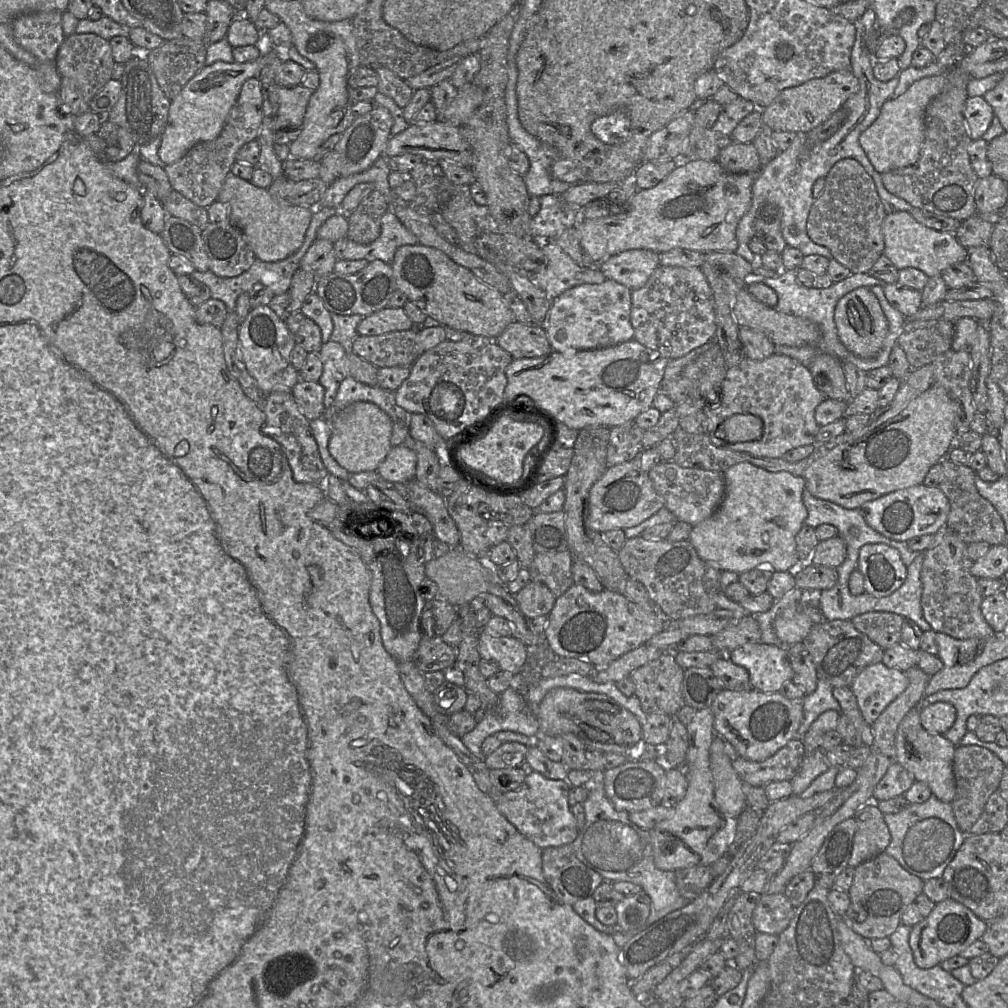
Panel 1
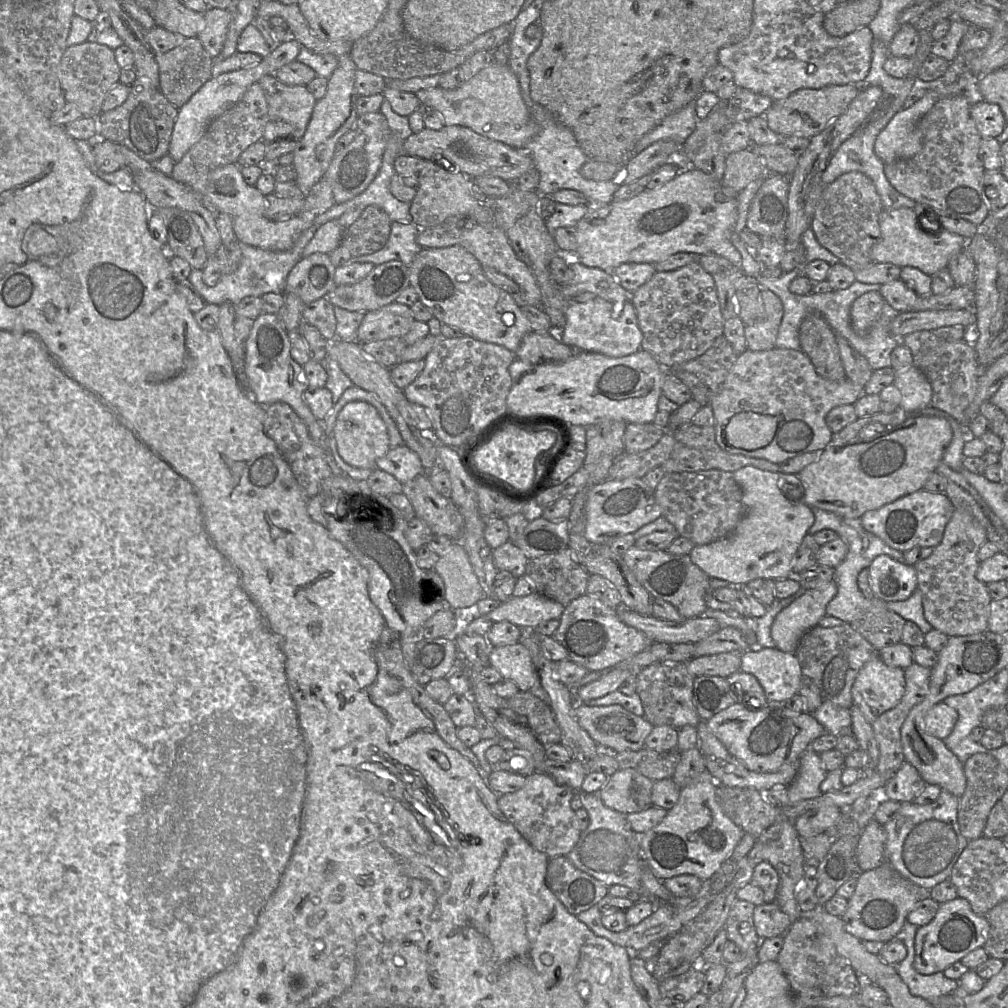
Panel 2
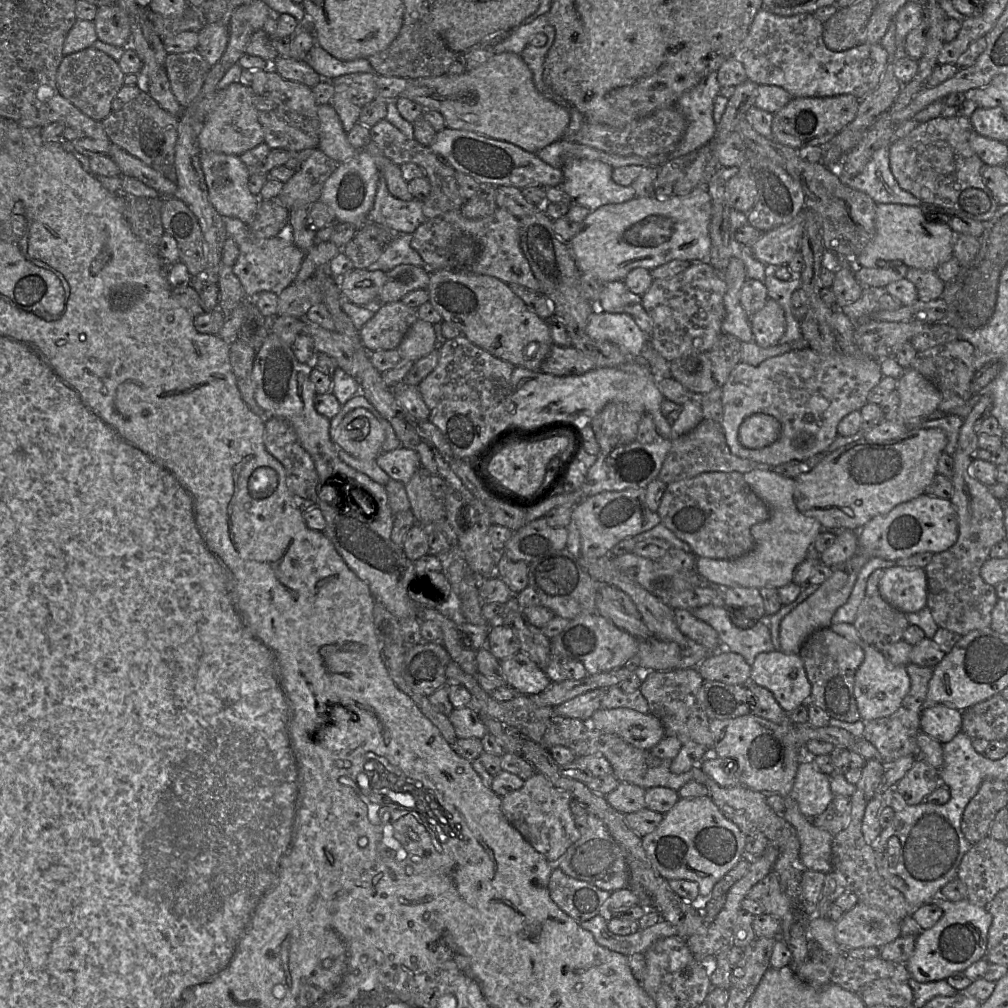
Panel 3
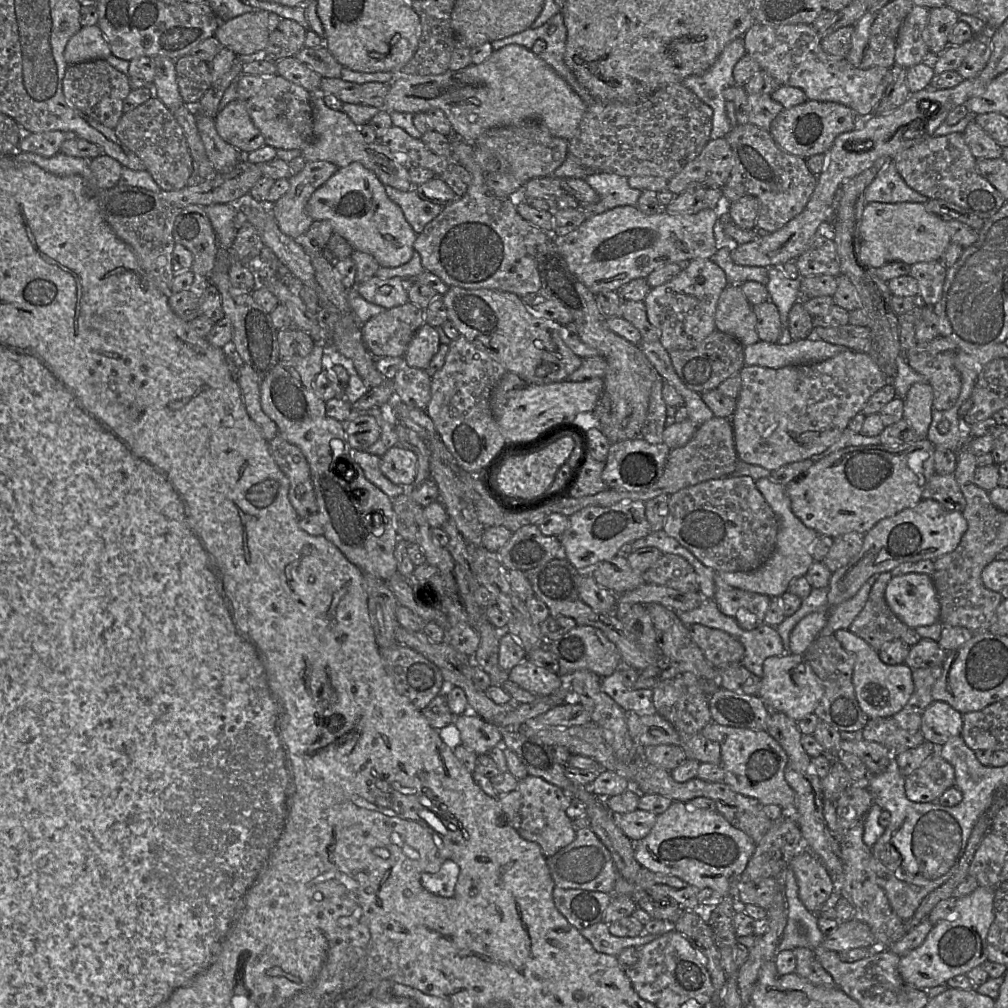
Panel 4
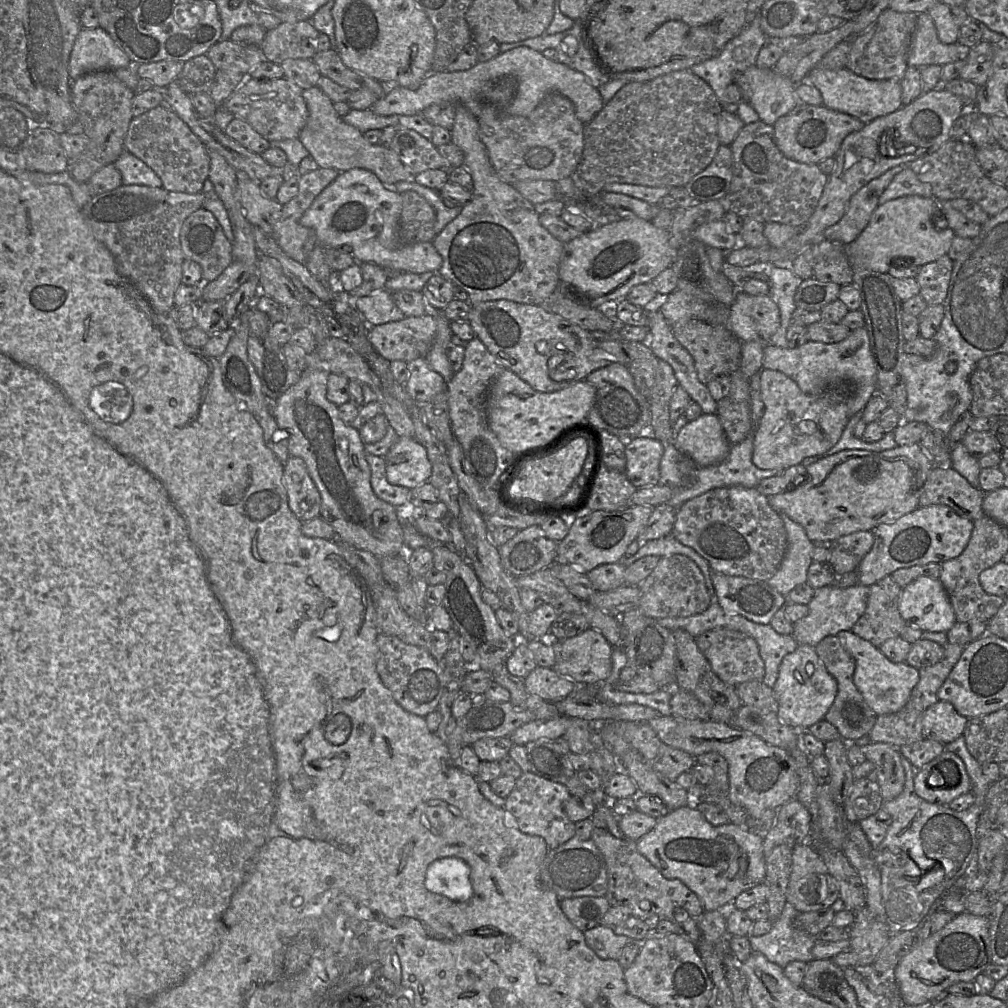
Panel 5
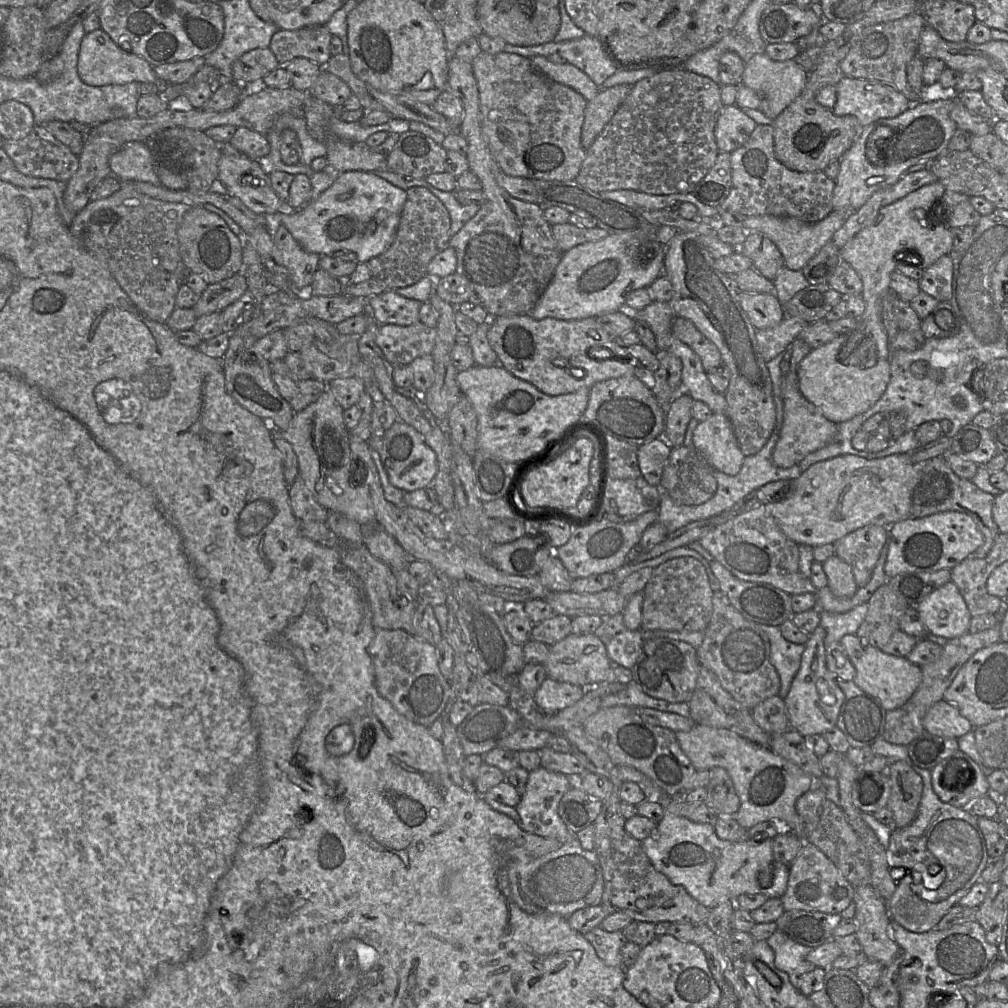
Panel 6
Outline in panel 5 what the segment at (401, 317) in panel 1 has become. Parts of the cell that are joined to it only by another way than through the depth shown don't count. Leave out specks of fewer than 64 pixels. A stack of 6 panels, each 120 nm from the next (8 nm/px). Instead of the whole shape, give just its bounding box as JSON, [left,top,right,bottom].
[369,315,436,362]

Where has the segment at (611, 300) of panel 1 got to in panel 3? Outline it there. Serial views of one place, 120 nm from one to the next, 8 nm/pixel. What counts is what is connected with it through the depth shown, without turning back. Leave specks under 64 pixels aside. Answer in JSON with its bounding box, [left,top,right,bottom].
[586,312,647,356]

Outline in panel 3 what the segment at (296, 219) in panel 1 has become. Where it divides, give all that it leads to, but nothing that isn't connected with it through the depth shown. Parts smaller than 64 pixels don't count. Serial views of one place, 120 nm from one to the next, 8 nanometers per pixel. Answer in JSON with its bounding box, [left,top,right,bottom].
[200,149,261,225]

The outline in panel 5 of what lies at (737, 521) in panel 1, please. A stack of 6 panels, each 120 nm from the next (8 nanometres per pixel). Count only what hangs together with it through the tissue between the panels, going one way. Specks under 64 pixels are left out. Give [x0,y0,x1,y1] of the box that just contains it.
[766,513,814,596]

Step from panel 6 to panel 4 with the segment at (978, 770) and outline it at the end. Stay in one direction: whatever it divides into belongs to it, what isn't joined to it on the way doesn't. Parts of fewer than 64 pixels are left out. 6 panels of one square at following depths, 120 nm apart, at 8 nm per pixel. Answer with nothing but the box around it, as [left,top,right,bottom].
[905,752,955,803]

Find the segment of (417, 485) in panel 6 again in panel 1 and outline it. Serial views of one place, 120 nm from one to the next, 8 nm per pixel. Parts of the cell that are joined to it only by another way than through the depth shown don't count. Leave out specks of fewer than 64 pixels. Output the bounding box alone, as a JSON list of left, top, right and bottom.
[377,445,417,484]

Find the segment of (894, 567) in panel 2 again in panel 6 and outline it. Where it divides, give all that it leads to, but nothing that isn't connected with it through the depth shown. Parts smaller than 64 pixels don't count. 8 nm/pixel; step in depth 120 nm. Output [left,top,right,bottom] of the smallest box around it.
[916,581,972,640]

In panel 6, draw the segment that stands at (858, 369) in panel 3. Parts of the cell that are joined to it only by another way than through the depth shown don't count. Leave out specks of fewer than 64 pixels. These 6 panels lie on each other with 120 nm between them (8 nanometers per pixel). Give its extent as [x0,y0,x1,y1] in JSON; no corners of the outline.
[772,375,837,468]

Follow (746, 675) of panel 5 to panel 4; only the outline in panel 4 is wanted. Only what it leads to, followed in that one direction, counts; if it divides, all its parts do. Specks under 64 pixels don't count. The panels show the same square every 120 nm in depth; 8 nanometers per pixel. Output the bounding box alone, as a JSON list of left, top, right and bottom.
[686,624,745,669]

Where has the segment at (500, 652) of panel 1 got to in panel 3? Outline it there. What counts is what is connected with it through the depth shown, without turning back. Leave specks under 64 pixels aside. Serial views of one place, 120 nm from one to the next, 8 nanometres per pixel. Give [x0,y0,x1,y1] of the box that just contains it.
[500,651,552,695]

